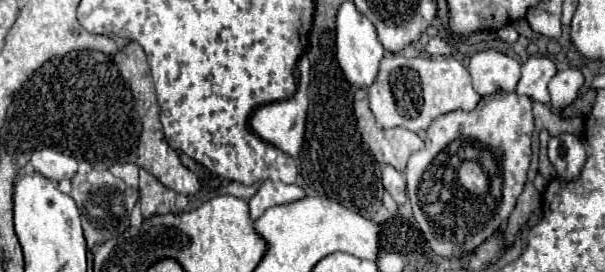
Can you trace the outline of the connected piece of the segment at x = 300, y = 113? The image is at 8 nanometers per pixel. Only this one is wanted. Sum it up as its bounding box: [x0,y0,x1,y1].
[250,54,310,158]

